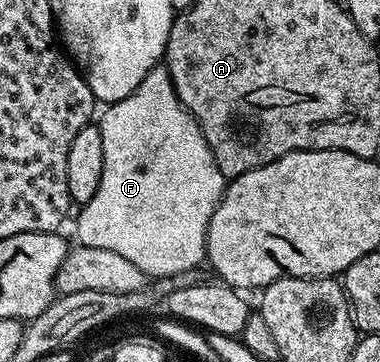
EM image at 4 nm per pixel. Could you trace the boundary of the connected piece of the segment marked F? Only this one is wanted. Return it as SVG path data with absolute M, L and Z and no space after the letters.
M160 64L152 68L145 76L145 80L141 80L141 84L137 84L137 88L133 88L133 92L129 92L129 96L125 96L125 100L112 102L104 110L107 111L104 112L103 119L101 119L101 114L97 125L101 132L101 148L105 148L105 168L101 168L101 184L97 184L97 192L94 194L93 200L82 203L80 210L83 211L80 212L79 219L75 222L75 234L79 237L78 245L89 248L106 248L109 252L117 252L117 256L137 264L137 268L141 268L151 280L168 278L177 272L187 272L202 267L207 257L209 220L213 220L213 212L223 199L223 191L227 188L228 179L224 178L221 168L217 168L217 160L213 160L213 152L209 148L197 120L181 104L166 65Z

